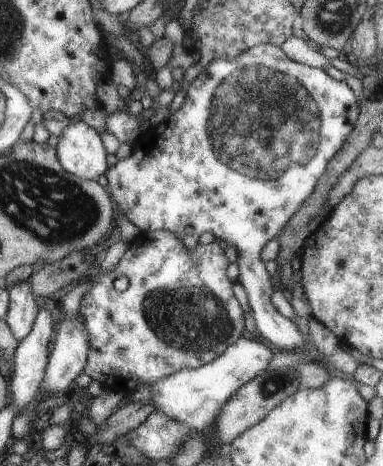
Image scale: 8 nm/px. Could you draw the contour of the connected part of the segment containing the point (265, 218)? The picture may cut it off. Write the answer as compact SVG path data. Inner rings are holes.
M261 44L249 47L239 53L234 59L215 59L207 63L196 77L189 83L183 103L180 108L170 114L165 121L157 127L150 127L148 131L139 135L134 144L134 150L123 159L119 159L114 165L107 168L105 177L112 199L116 201L117 213L122 213L126 219L142 230L166 230L173 233L184 247L192 249L197 243L198 236L204 231L212 233L215 239L220 239L227 245L234 246L237 251L237 282L242 285L247 295L247 302L251 309L254 325L257 333L264 341L281 349L296 352L305 340L298 332L291 319L282 316L270 302L270 294L275 290L264 262L259 258L262 246L274 236L277 236L282 226L290 219L290 216L298 209L304 198L313 190L317 177L324 171L329 159L342 147L345 137L352 131L358 114L358 104L354 93L348 88L344 80L336 81L330 78L322 68L313 68L288 59L279 46Z

